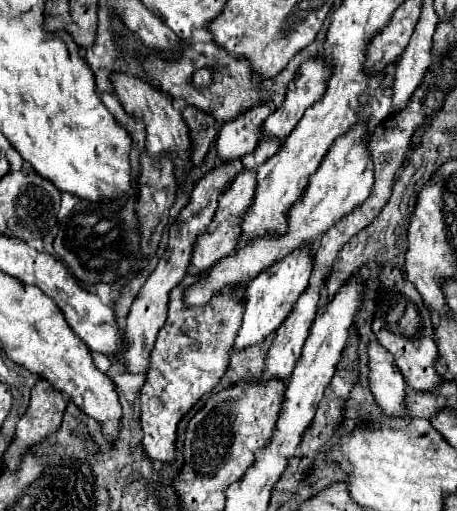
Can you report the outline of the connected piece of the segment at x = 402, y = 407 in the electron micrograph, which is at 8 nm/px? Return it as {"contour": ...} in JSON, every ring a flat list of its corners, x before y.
{"contour":[[371,341,369,345,369,369,371,391,383,413,391,419,407,419,405,377,395,365,391,353,387,353,387,349,383,349,377,341]]}

